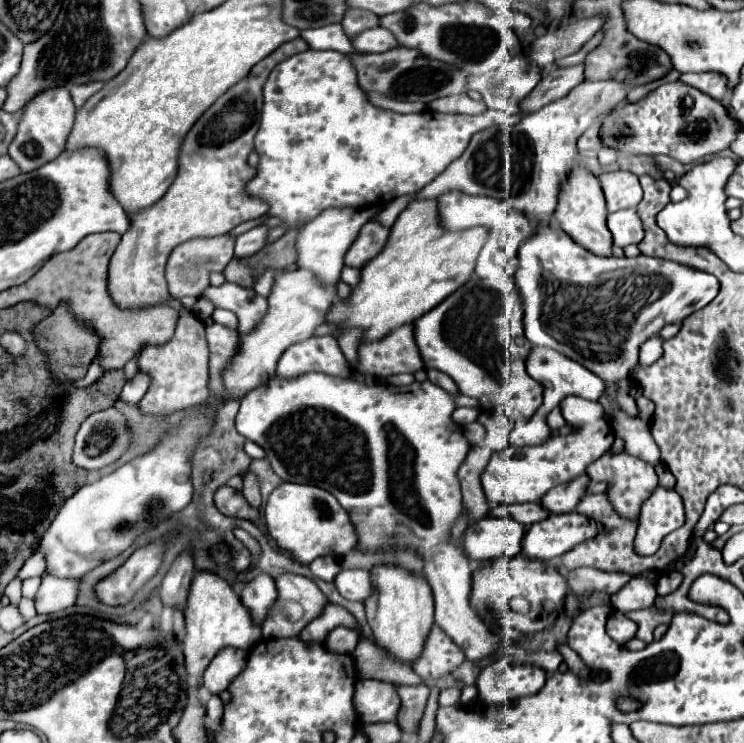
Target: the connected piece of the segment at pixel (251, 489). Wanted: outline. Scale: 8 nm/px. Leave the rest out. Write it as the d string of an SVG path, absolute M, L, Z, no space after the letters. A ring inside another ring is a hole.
M250 470L242 472L242 480L244 480L244 488L242 488L244 498L250 502L250 506L258 508L262 500L260 500L260 482L258 482L256 474L252 474Z

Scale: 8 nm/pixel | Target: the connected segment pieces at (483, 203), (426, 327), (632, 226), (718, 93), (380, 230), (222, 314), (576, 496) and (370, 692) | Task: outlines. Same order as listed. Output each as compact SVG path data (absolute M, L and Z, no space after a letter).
M448 192L448 194L438 198L438 210L440 210L440 216L442 216L444 228L462 230L462 228L472 228L472 226L486 226L492 232L492 236L500 240L504 250L508 254L514 254L514 256L518 254L520 244L536 234L536 226L530 224L530 220L522 212L508 208L502 200L496 200L496 198L466 196L466 194L460 194L460 192Z
M472 276L442 304L414 322L414 336L426 368L446 372L456 382L460 394L490 406L502 406L510 420L530 420L542 406L544 390L540 382L528 376L524 366L530 342L524 336L522 316L520 292L512 280L508 280L508 290L498 290Z
M636 208L618 210L608 216L608 228L614 236L614 244L624 248L628 244L638 244L644 238L644 226Z
M700 72L700 74L680 74L678 82L688 84L690 88L696 88L714 100L726 100L728 98L728 88L726 88L726 78L718 76L714 72Z
M368 222L362 226L358 238L354 240L352 248L346 254L346 266L362 268L368 260L378 256L380 250L384 250L390 236L390 228L382 226L380 222Z
M220 308L214 310L212 320L218 324L224 324L228 328L238 328L238 318L234 316L234 312L228 312L228 310L220 310Z
M586 474L578 476L576 480L568 484L560 484L552 488L540 502L544 508L548 508L552 514L562 514L562 512L574 512L582 496L586 494L586 488L590 484L590 478Z
M358 680L358 694L354 692L354 708L358 708L360 722L396 722L396 712L400 708L400 698L396 696L396 688L388 682L380 680Z

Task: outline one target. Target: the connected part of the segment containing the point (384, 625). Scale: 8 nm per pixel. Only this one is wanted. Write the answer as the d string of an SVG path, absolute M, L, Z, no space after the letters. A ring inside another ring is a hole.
M378 566L370 572L370 580L374 586L374 594L366 602L366 616L368 616L368 624L372 628L374 642L378 648L386 650L394 660L412 666L414 660L420 658L420 654L424 650L424 642L428 638L428 632L434 626L434 600L432 600L428 582L424 580L422 574L418 574L418 576L408 574L406 570L402 570L398 566Z

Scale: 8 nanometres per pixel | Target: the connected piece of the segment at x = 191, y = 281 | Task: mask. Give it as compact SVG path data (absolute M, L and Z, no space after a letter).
M212 236L212 238L192 238L180 246L176 246L166 264L166 282L172 298L194 296L198 298L208 286L208 276L212 272L224 272L228 262L234 258L234 236Z

